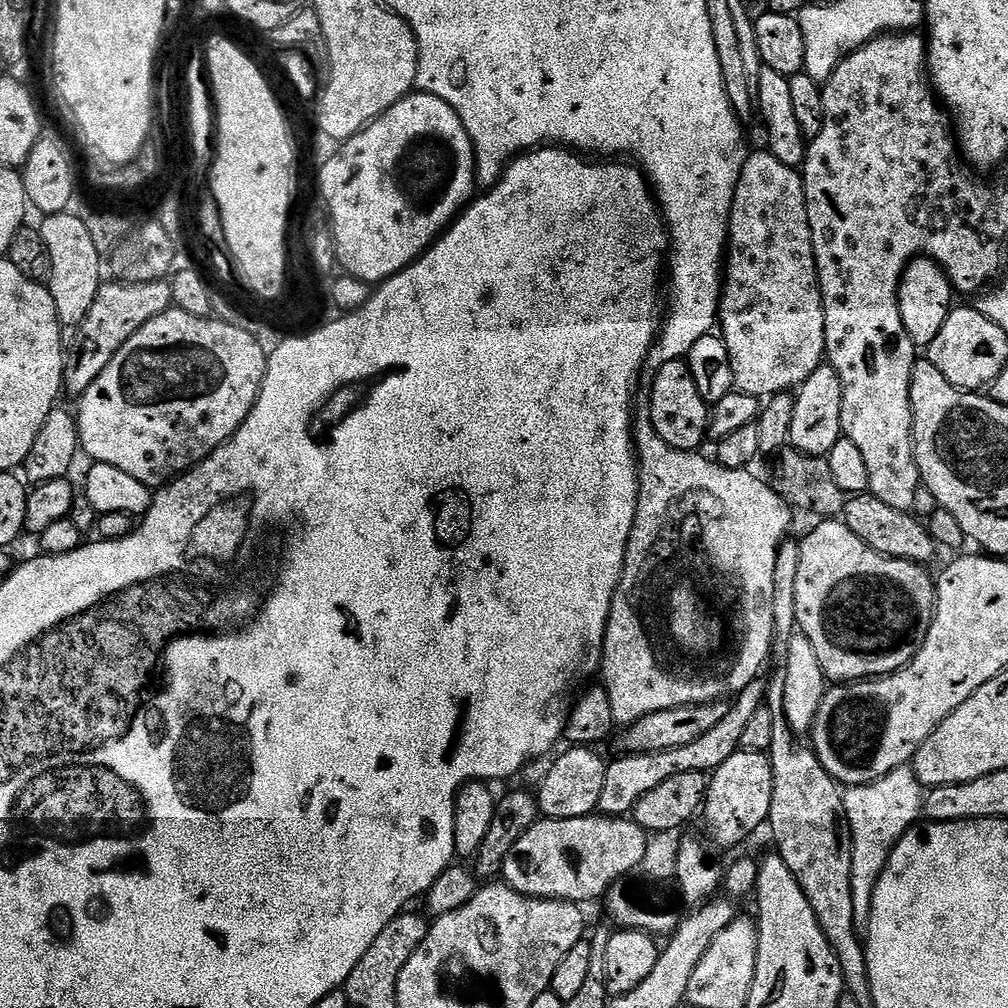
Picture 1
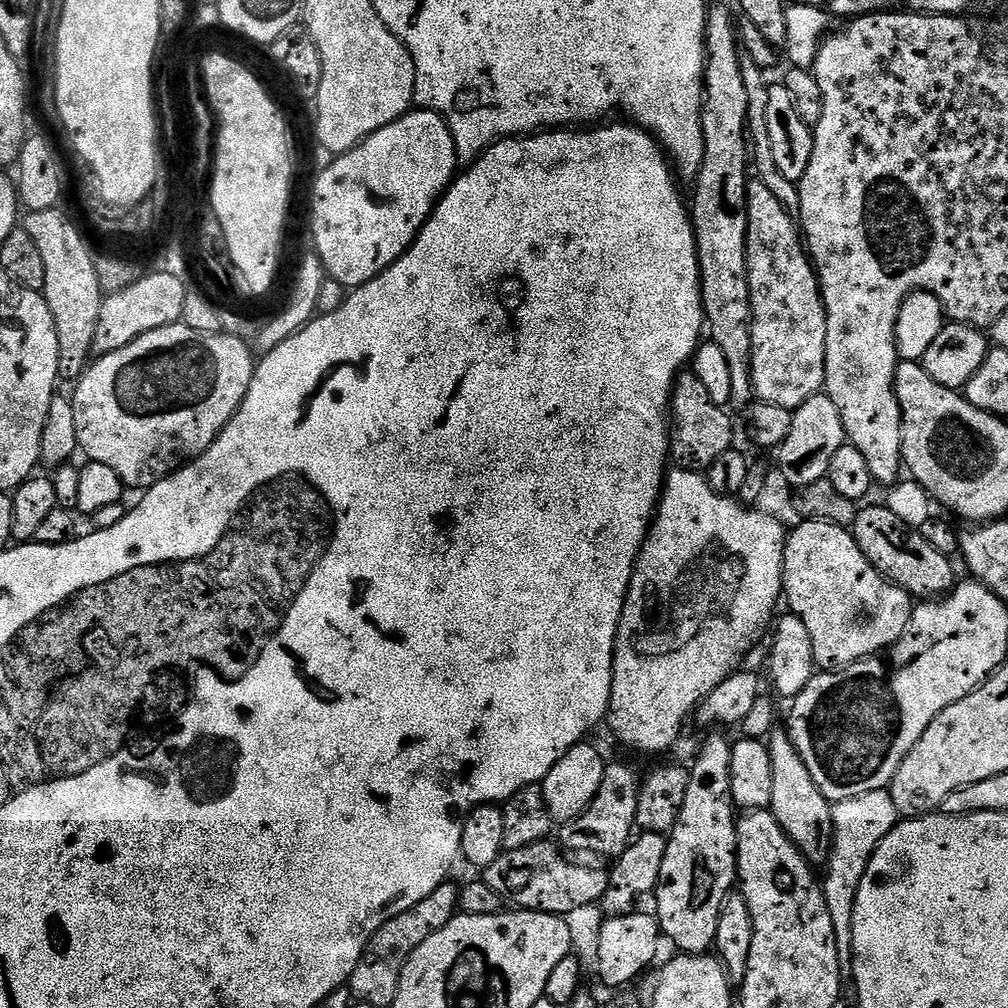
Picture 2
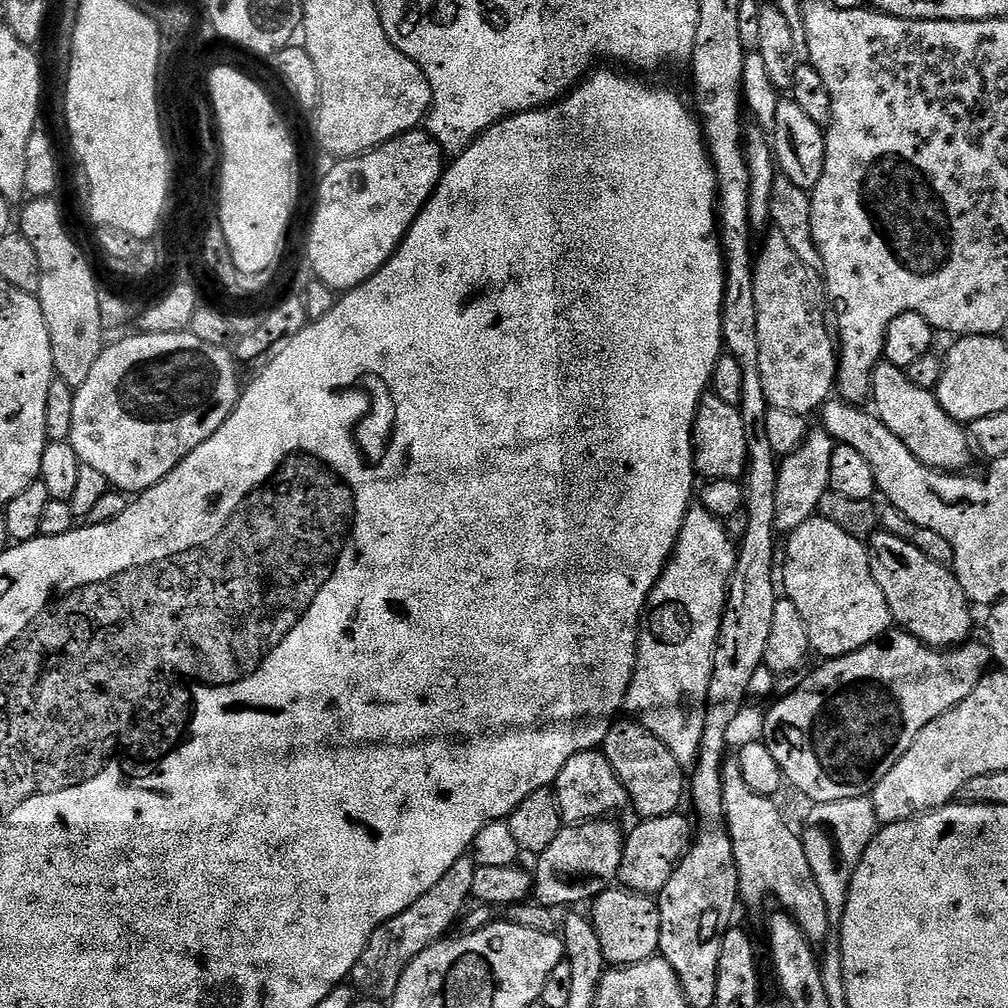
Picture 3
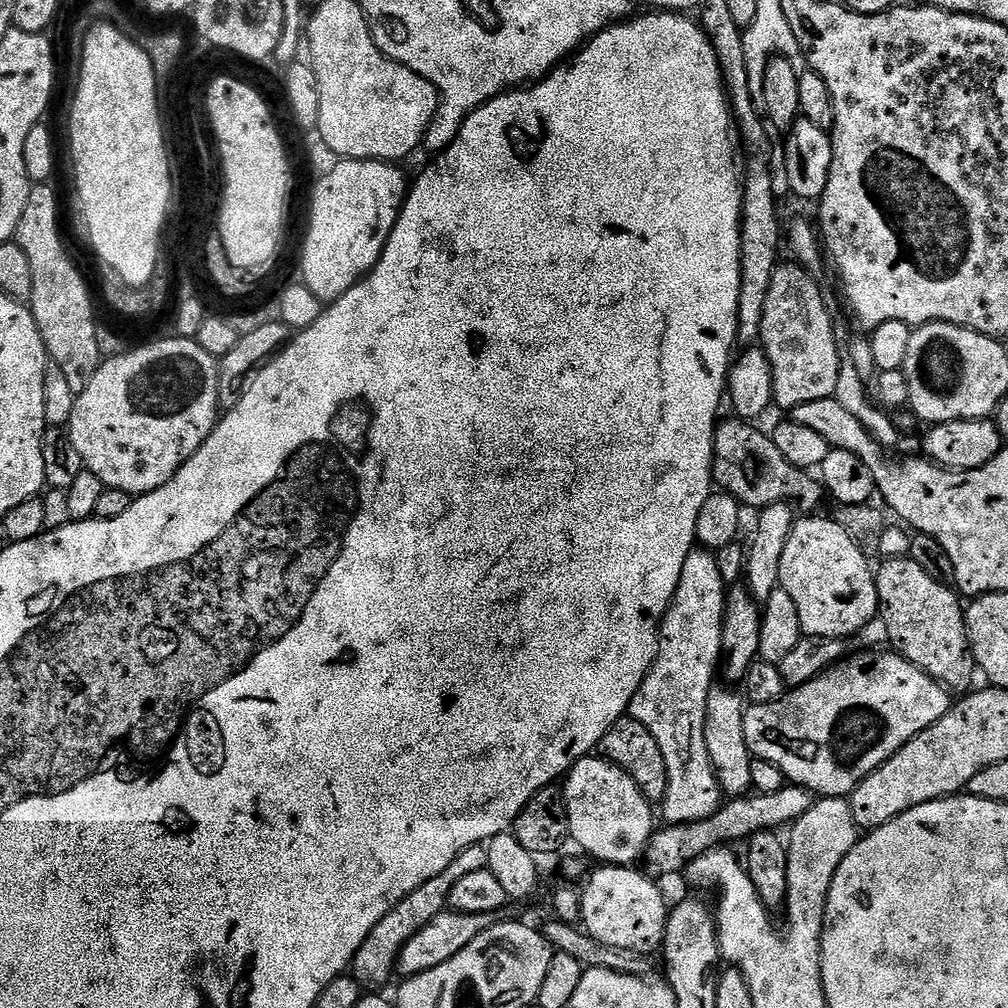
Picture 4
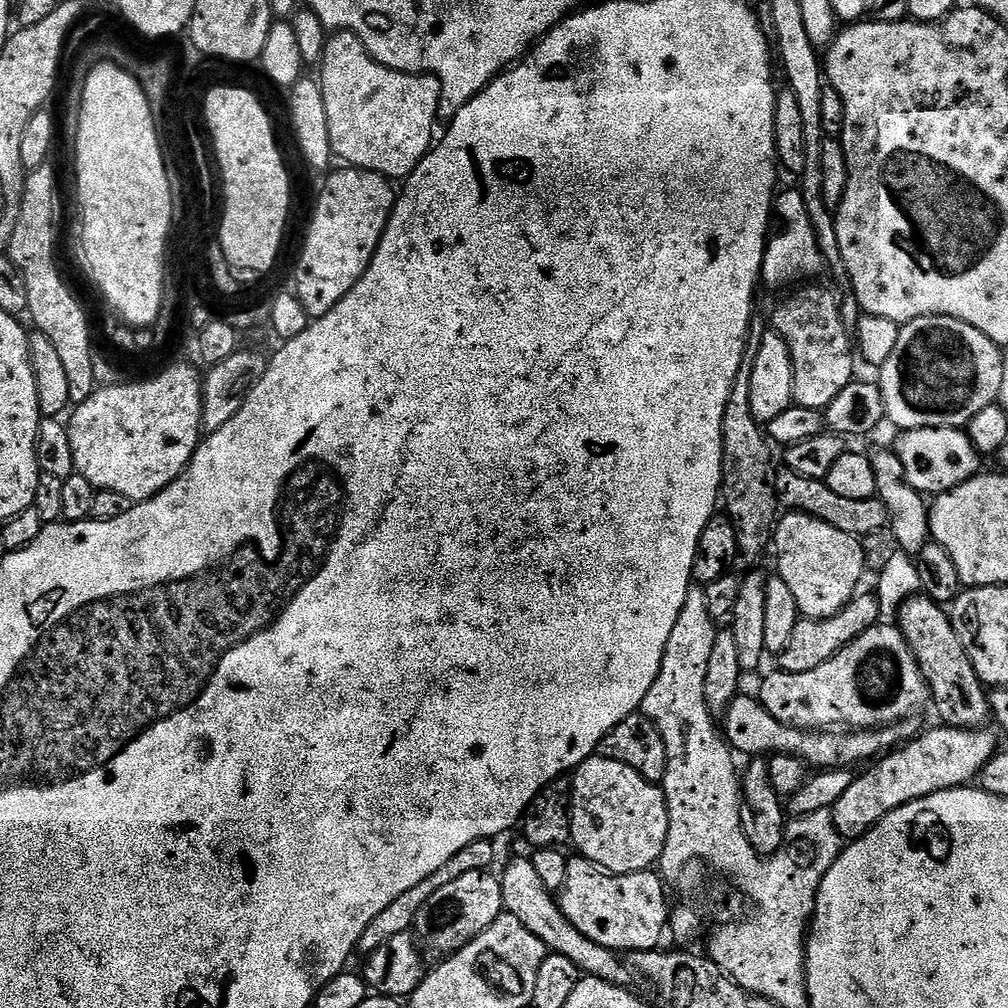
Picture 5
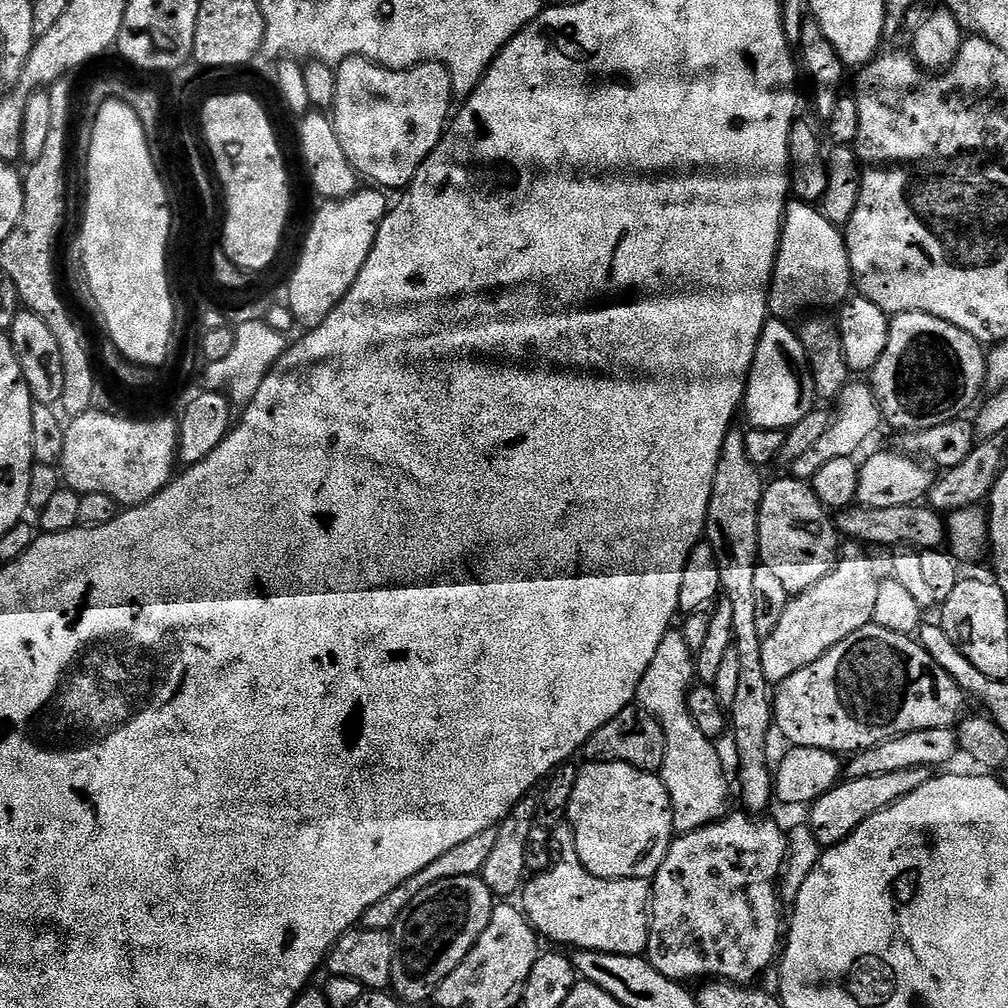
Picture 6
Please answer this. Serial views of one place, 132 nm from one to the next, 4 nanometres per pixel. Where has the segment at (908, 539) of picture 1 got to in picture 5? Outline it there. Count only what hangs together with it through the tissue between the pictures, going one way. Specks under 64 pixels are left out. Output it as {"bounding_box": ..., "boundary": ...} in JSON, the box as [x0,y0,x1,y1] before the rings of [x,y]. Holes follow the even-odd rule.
{"bounding_box":[898,594,990,728],"boundary":[[[917,594],[901,605],[898,627],[928,683],[930,704],[940,715],[939,723],[950,728],[985,727],[990,720],[989,693],[978,678],[966,650],[962,650],[962,642],[958,642],[951,615],[930,597]]]}

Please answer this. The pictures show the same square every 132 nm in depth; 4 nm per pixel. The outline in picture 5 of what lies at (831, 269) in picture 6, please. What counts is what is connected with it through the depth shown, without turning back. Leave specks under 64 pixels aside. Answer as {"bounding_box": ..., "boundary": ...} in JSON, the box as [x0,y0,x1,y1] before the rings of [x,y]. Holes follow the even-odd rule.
{"bounding_box":[760,187,825,288],"boundary":[[[795,187],[781,191],[774,200],[774,216],[784,225],[780,232],[773,231],[764,249],[764,261],[760,271],[760,279],[763,287],[788,288],[808,282],[811,276],[816,276],[825,267],[823,255],[819,252],[818,238],[815,237],[814,228],[810,217],[806,212],[806,204],[803,202],[803,194]],[[781,195],[781,196],[780,196]],[[799,280],[804,280],[800,281]],[[797,283],[797,284],[796,284]],[[791,284],[796,284],[792,285]]]}

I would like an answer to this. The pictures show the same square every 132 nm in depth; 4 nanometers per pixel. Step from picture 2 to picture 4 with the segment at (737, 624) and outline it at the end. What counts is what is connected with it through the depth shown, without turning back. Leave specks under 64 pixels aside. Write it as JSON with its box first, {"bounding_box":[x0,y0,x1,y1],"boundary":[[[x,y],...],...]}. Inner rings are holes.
{"bounding_box":[631,550,726,826],"boundary":[[[708,550],[692,551],[686,558],[686,566],[682,566],[682,578],[678,582],[672,605],[660,621],[660,645],[656,651],[656,661],[652,664],[648,677],[642,682],[640,692],[634,694],[632,699],[631,719],[642,722],[642,726],[646,726],[650,734],[654,734],[654,742],[662,746],[662,758],[666,758],[668,785],[662,809],[664,808],[664,816],[668,819],[665,821],[672,826],[705,820],[722,807],[722,793],[716,782],[716,771],[710,762],[710,754],[706,754],[704,719],[708,691],[714,686],[715,680],[712,679],[718,676],[718,665],[722,660],[720,647],[725,603],[726,585],[718,572],[715,555]]]}

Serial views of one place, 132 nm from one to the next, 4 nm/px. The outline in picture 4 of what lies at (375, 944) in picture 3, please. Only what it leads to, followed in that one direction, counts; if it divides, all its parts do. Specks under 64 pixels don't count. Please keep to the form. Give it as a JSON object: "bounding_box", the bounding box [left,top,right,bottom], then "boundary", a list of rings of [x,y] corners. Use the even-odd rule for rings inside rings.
{"bounding_box":[350,844,487,989],"boundary":[[[475,844],[462,850],[462,854],[458,854],[458,858],[454,858],[454,862],[450,862],[450,866],[446,866],[446,870],[442,870],[442,874],[430,878],[430,882],[422,882],[422,886],[418,886],[418,890],[414,890],[414,894],[406,894],[406,898],[402,898],[402,902],[398,902],[398,906],[394,906],[394,910],[390,910],[390,914],[386,914],[386,918],[382,918],[382,922],[378,922],[378,926],[374,926],[374,930],[370,930],[366,942],[362,942],[358,954],[354,954],[350,974],[358,981],[361,989],[383,989],[380,987],[396,972],[396,960],[400,957],[402,946],[406,946],[406,942],[410,942],[412,935],[418,930],[422,930],[422,926],[426,926],[426,922],[431,922],[433,918],[438,918],[438,914],[446,911],[450,890],[454,890],[454,885],[461,878],[466,878],[466,874],[474,874],[474,870],[482,870],[487,867],[487,847],[484,844]]]}

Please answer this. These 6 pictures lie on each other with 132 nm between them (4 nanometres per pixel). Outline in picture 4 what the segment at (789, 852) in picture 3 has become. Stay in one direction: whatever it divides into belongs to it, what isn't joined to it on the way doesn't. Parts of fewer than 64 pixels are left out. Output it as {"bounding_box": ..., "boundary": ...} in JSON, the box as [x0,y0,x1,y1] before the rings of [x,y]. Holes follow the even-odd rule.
{"bounding_box":[704,686,754,798],"boundary":[[[713,686],[708,691],[706,718],[704,719],[706,754],[710,754],[710,762],[716,771],[716,782],[721,793],[725,797],[735,798],[753,791],[750,782],[750,766],[754,757],[746,746],[745,697],[735,687],[723,687]]]}

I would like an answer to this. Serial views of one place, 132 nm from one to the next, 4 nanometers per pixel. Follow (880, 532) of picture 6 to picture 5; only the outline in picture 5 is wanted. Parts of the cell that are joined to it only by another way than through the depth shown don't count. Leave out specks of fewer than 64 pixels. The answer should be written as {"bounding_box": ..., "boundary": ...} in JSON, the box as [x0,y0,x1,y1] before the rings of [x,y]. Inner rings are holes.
{"bounding_box":[774,470,890,538],"boundary":[[[787,470],[777,471],[774,476],[774,491],[776,499],[781,505],[785,504],[785,509],[794,512],[805,512],[808,516],[818,518],[822,522],[826,522],[830,526],[834,526],[834,530],[842,530],[842,534],[850,534],[857,538],[863,538],[874,534],[875,532],[887,529],[890,524],[890,513],[888,507],[878,498],[871,500],[859,500],[858,498],[842,498],[838,494],[834,494],[834,490],[830,490],[830,486],[823,480],[815,480],[814,478],[806,478],[802,474],[794,474]]]}

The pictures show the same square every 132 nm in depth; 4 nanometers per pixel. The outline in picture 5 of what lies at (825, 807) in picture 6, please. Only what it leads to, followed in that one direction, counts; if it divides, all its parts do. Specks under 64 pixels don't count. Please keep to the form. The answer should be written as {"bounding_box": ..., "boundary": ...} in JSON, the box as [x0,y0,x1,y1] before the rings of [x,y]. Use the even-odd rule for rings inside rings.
{"bounding_box":[832,726,997,842],"boundary":[[[936,726],[933,732],[921,731],[915,738],[903,746],[881,755],[871,765],[869,772],[864,772],[853,779],[846,794],[838,798],[832,807],[834,826],[841,841],[851,842],[866,835],[869,828],[882,822],[894,810],[904,804],[945,792],[951,788],[971,785],[979,777],[990,757],[996,755],[997,733],[991,727],[950,728]]]}

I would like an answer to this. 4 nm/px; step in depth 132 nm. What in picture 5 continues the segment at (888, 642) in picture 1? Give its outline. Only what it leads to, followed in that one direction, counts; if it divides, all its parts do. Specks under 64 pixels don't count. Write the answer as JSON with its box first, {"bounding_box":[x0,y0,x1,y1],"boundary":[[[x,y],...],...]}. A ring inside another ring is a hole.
{"bounding_box":[774,511,866,620],"boundary":[[[789,511],[788,516],[779,517],[774,528],[774,548],[776,544],[776,569],[775,571],[790,586],[794,598],[798,601],[798,610],[801,617],[809,620],[825,620],[838,614],[857,595],[860,579],[866,573],[864,563],[864,545],[859,539],[850,534],[842,534],[842,530],[834,530],[826,522],[808,516],[805,512]]]}

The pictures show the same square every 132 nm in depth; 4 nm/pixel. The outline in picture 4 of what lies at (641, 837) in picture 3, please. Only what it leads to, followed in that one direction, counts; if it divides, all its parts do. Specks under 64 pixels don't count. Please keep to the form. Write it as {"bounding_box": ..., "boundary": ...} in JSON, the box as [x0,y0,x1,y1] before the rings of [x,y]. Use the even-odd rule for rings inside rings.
{"bounding_box":[643,784,813,878],"boundary":[[[788,784],[782,790],[778,790],[778,794],[745,794],[729,799],[720,811],[705,820],[663,826],[664,828],[657,827],[648,839],[648,847],[644,850],[643,867],[653,878],[672,876],[675,872],[683,873],[693,860],[698,859],[709,848],[732,842],[728,840],[744,842],[756,832],[780,830],[783,829],[783,824],[791,825],[793,822],[803,820],[806,810],[810,810],[813,803],[813,793],[796,784]]]}

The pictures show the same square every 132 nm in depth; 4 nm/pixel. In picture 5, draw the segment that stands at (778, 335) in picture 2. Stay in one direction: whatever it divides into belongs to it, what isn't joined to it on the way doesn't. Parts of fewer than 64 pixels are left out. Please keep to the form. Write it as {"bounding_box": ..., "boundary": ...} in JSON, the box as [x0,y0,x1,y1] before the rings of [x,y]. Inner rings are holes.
{"bounding_box":[770,286,854,410],"boundary":[[[804,286],[793,291],[789,300],[784,300],[770,316],[774,331],[784,339],[790,350],[794,366],[795,407],[825,410],[834,398],[854,380],[852,356],[854,360],[854,340],[846,318],[840,313],[839,299],[831,296],[824,288]],[[804,288],[804,289],[803,289]],[[796,292],[796,293],[795,293]]]}

